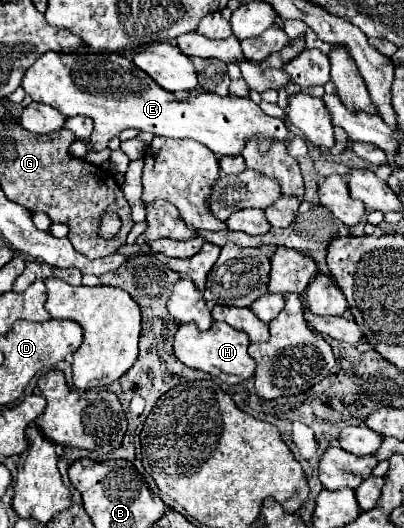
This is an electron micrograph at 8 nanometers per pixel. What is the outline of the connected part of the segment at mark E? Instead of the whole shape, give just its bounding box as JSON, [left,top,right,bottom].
[22,52,288,156]

